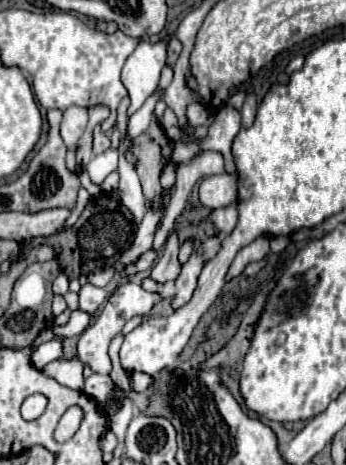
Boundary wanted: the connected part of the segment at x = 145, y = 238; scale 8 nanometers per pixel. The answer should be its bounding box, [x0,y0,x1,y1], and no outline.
[115,206,163,272]

